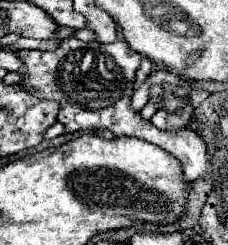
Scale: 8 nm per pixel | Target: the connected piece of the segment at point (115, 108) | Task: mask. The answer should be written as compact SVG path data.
M66 39L54 51L36 49L36 51L18 51L16 55L22 59L22 69L16 71L22 77L18 85L34 87L34 91L38 91L38 95L42 95L42 99L54 99L56 103L62 103L62 111L58 111L56 121L60 121L64 125L64 133L110 129L116 137L138 137L148 143L154 143L182 161L184 179L188 183L198 181L208 171L206 143L202 141L202 137L196 131L190 131L188 127L184 127L182 131L160 131L150 121L146 121L138 111L132 109L130 99L132 99L132 87L136 81L136 71L140 67L140 55L134 55L126 47L126 41L114 41L114 43L104 45L104 43L84 43L80 39Z

